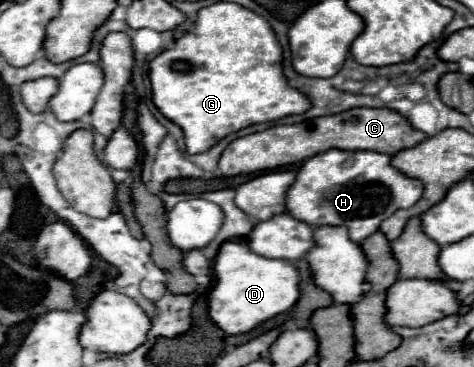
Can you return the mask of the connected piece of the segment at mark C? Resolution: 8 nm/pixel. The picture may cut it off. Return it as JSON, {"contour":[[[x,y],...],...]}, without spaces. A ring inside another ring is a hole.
{"contour":[[[352,108],[334,116],[322,116],[322,118],[314,118],[314,122],[302,122],[302,124],[292,124],[292,126],[274,126],[250,136],[242,136],[236,138],[222,154],[218,168],[224,176],[238,176],[238,174],[250,174],[250,172],[260,172],[260,170],[274,170],[274,168],[282,168],[282,166],[290,166],[290,164],[300,164],[304,160],[308,160],[308,156],[316,156],[316,152],[326,152],[332,148],[338,150],[376,150],[376,152],[384,152],[384,154],[398,154],[400,150],[412,148],[416,144],[420,144],[422,140],[426,140],[428,136],[416,128],[412,128],[412,124],[408,124],[408,120],[398,114],[396,110],[390,108]]]}

